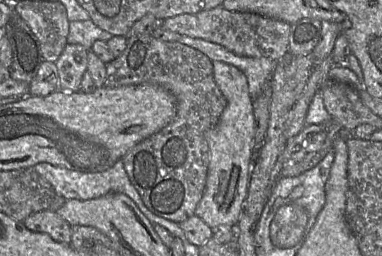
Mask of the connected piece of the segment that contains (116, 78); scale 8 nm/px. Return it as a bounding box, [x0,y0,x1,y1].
[105,34,227,223]

